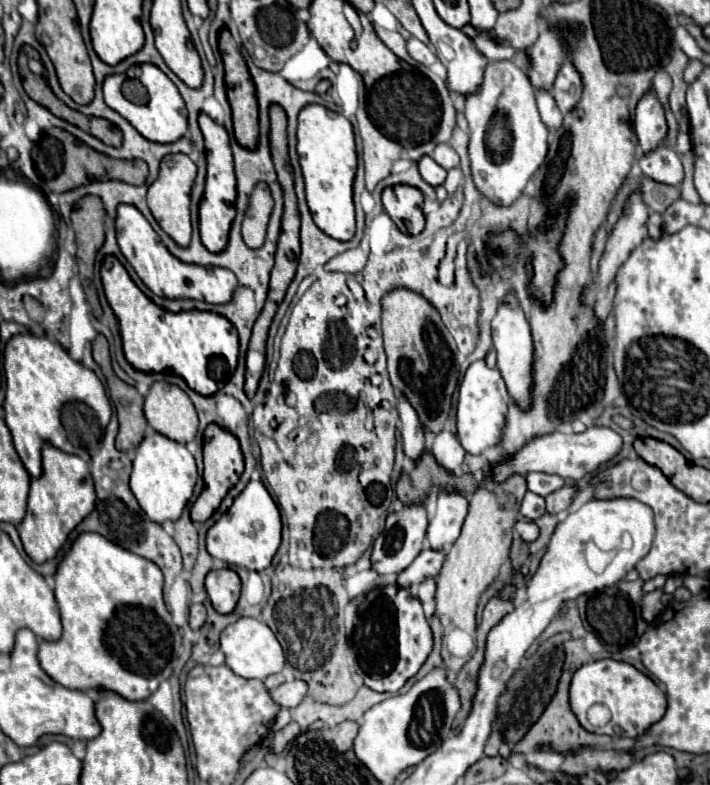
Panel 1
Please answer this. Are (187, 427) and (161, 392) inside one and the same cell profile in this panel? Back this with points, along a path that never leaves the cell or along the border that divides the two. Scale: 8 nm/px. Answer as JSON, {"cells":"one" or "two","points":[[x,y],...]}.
{"cells":"one","points":[[166,407]]}

